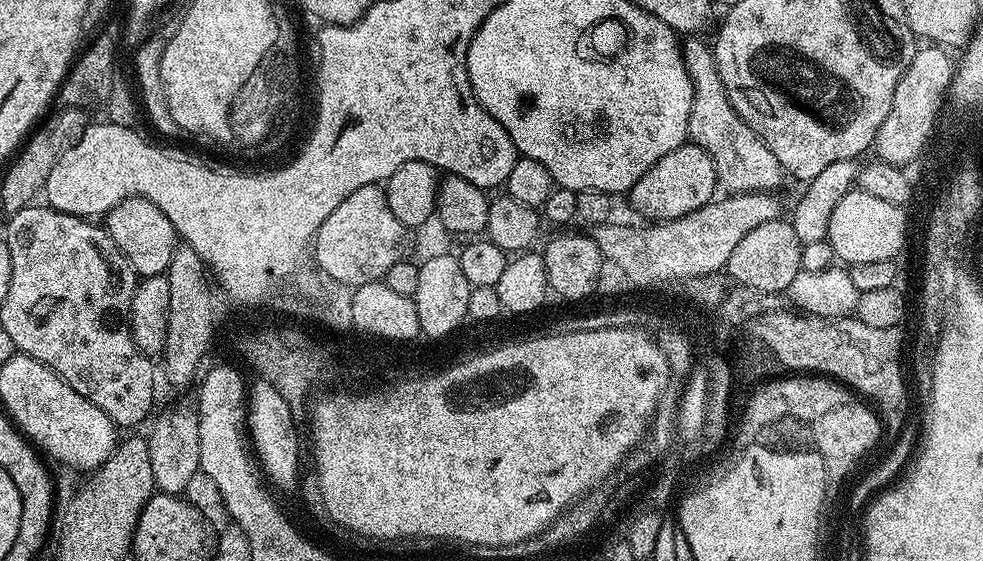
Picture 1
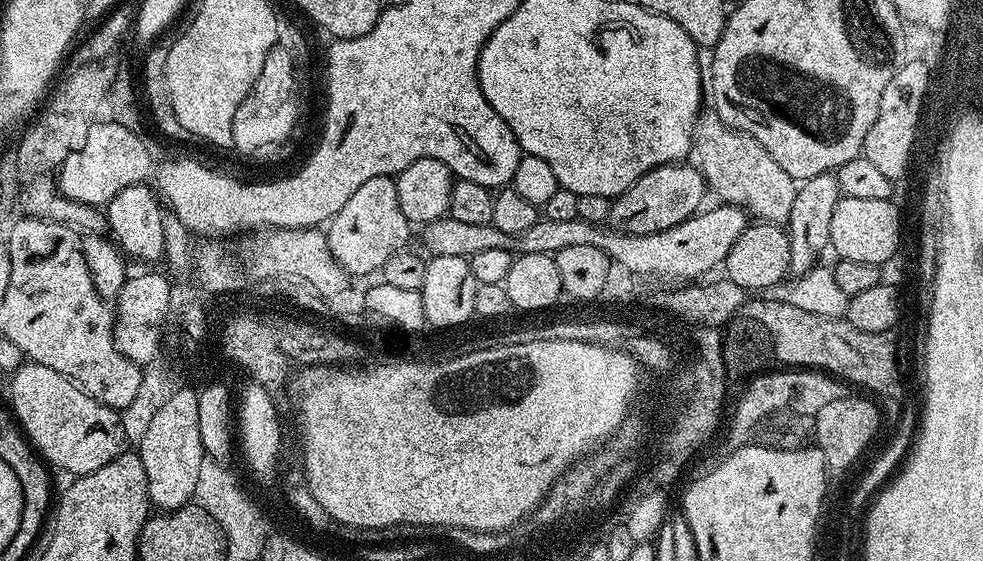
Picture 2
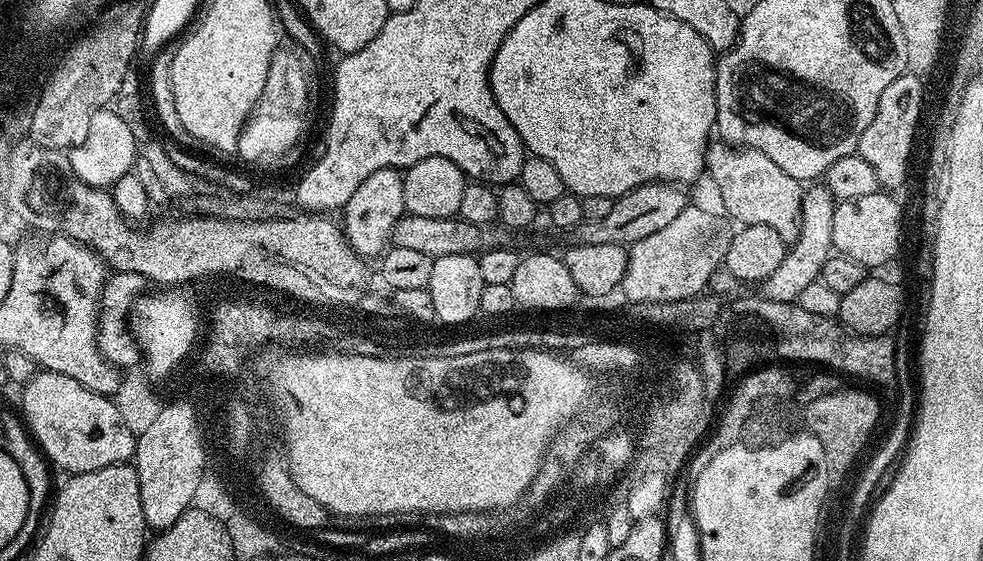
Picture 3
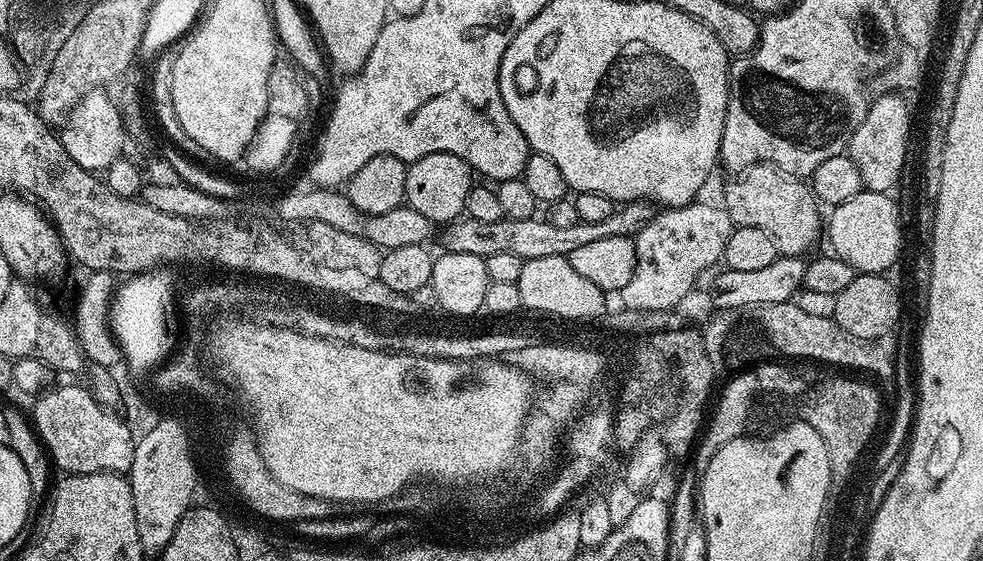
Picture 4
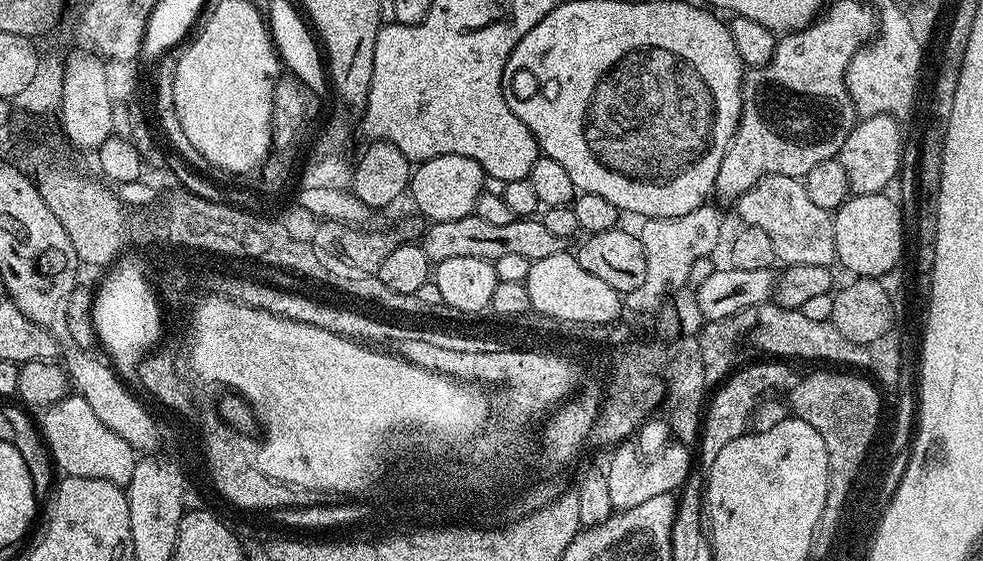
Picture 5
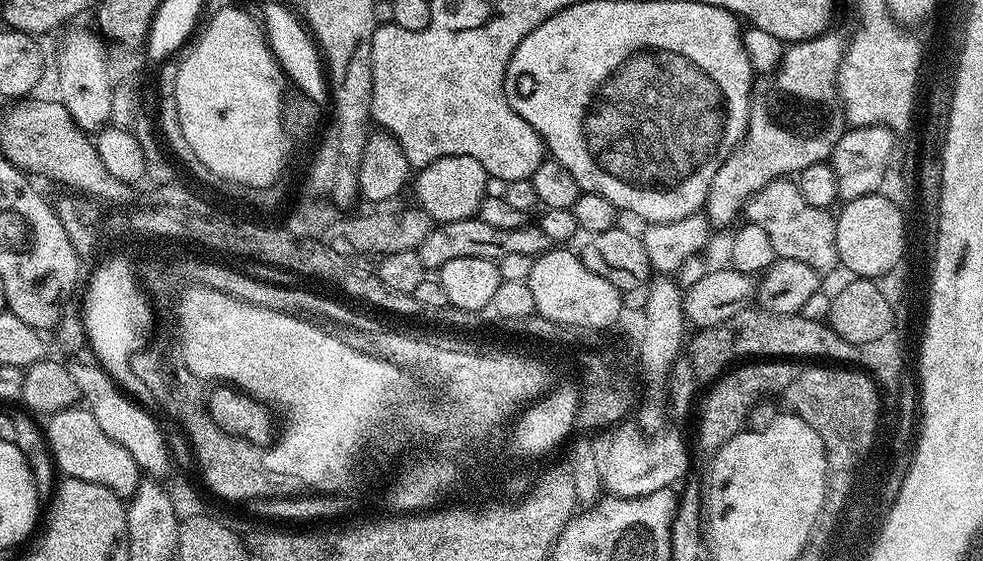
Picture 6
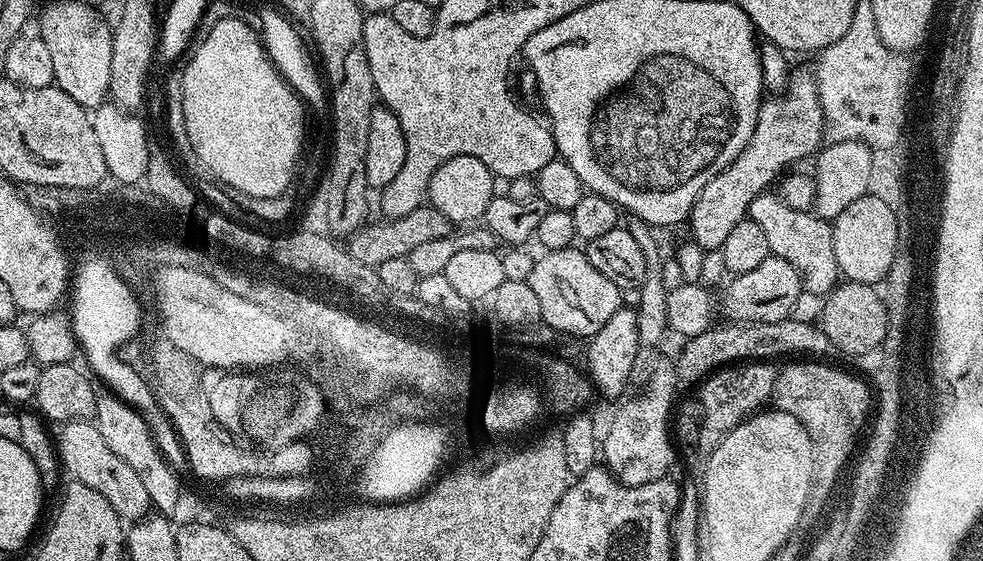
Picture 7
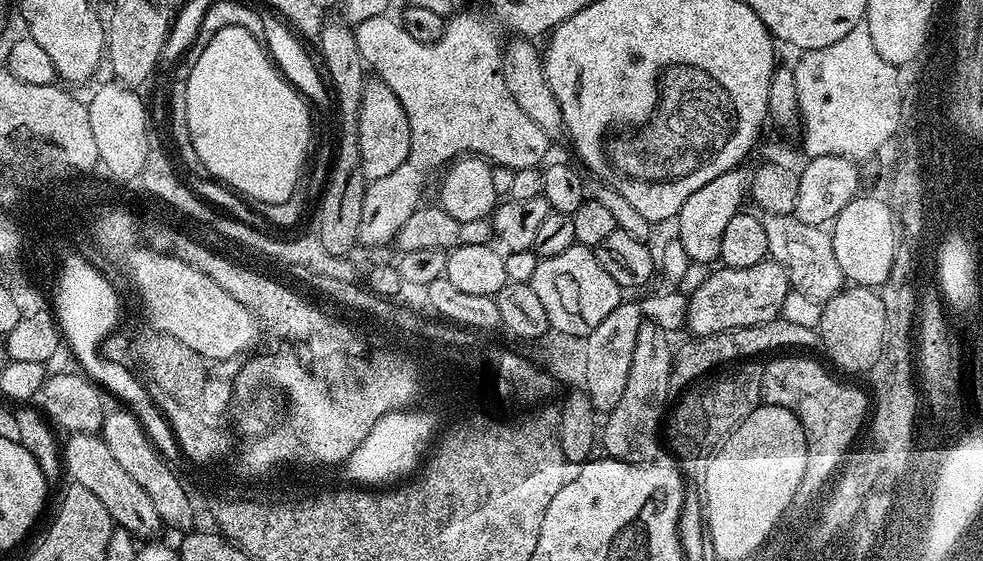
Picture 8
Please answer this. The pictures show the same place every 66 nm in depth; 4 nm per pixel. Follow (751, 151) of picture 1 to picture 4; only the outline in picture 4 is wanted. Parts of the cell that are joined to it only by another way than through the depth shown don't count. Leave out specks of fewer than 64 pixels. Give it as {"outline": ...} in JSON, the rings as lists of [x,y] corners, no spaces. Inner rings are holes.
{"outline":[[[755,164],[732,178],[724,188],[722,207],[733,225],[766,230],[780,256],[807,257],[807,252],[822,240],[822,208],[811,187],[801,177],[791,176],[773,164]]]}

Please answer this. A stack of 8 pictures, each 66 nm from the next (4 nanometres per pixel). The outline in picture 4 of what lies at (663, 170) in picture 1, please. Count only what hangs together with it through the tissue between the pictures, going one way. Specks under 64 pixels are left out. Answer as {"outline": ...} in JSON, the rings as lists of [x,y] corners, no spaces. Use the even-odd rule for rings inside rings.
{"outline":[[[634,200],[619,205],[603,222],[577,222],[574,226],[554,226],[547,218],[530,220],[499,220],[498,222],[478,222],[461,218],[443,225],[440,240],[443,251],[454,254],[478,254],[487,257],[490,254],[518,254],[518,258],[533,260],[534,258],[554,258],[574,254],[589,242],[598,242],[598,238],[614,238],[615,236],[635,237],[646,226],[654,215],[654,208],[649,201]]]}

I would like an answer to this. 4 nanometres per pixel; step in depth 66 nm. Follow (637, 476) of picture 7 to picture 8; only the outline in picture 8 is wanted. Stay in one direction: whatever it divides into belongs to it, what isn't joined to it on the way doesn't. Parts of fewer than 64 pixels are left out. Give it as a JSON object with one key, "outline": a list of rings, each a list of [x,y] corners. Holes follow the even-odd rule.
{"outline":[[[645,322],[638,330],[638,346],[634,346],[634,362],[630,362],[630,378],[626,378],[626,390],[622,390],[622,398],[618,406],[614,406],[607,413],[602,424],[602,448],[607,455],[615,460],[621,460],[627,464],[646,464],[655,461],[661,455],[660,452],[660,419],[665,419],[664,407],[669,407],[670,374],[672,373],[672,358],[674,344],[671,344],[669,333],[660,329],[658,325]]]}

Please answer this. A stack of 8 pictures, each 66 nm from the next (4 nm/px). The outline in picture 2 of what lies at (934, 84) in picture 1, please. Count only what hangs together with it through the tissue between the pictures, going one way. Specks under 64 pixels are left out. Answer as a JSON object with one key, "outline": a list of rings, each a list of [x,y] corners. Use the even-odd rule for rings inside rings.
{"outline":[[[911,64],[911,67],[900,67],[898,74],[890,78],[886,90],[882,90],[882,102],[878,106],[878,118],[874,126],[870,126],[870,134],[866,134],[866,142],[862,155],[870,158],[882,174],[892,181],[899,178],[905,169],[905,156],[908,154],[909,140],[912,140],[912,129],[916,123],[917,108],[920,105],[921,92],[924,92],[925,74],[927,65]]]}

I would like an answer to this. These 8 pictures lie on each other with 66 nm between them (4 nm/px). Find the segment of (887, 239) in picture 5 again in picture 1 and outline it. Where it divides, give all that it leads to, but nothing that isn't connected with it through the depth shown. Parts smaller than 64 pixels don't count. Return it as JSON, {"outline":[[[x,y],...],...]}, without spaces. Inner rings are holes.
{"outline":[[[849,190],[834,206],[826,244],[832,247],[833,254],[840,259],[837,261],[848,266],[858,262],[896,260],[899,252],[903,248],[905,251],[906,248],[907,222],[905,217],[905,209],[897,204],[882,202],[882,198],[874,198],[874,194]]]}

